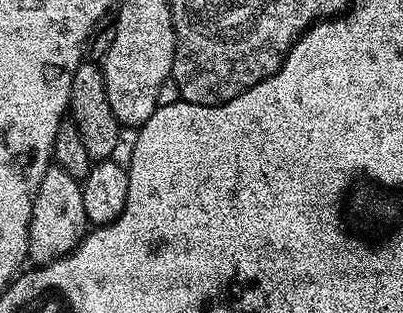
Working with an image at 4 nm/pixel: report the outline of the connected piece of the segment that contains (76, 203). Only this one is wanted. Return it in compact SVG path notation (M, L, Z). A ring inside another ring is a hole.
M50 166L38 182L38 190L32 198L32 213L28 227L28 260L33 265L48 264L63 256L69 256L80 245L89 231L86 206L82 206L82 184L66 170Z

